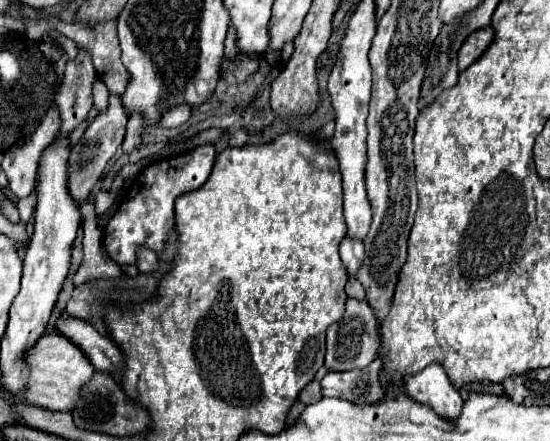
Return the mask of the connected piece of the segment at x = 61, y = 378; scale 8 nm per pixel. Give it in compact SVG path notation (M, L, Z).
M58 333L42 335L42 339L38 339L38 343L34 343L32 351L24 355L24 361L30 369L30 377L28 377L24 391L18 393L18 397L24 403L38 405L38 407L50 409L50 411L72 411L74 401L80 395L80 387L86 381L90 381L90 377L94 373L94 367L84 357L84 353L78 347L74 347L74 343L70 343L66 337L62 337Z

